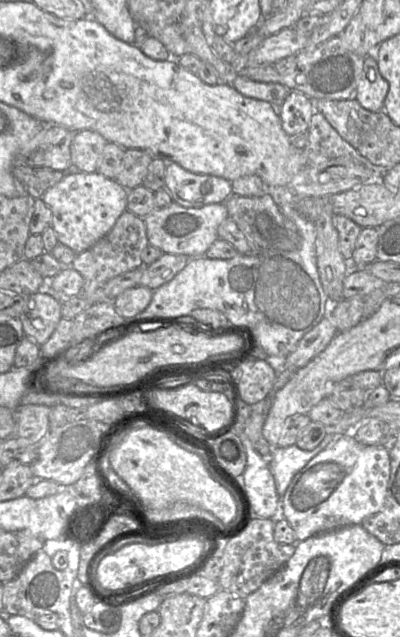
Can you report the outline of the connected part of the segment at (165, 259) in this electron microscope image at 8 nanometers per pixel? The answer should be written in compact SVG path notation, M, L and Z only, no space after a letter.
M164 253L155 262L144 267L139 285L152 290L171 281L189 262L186 255Z

